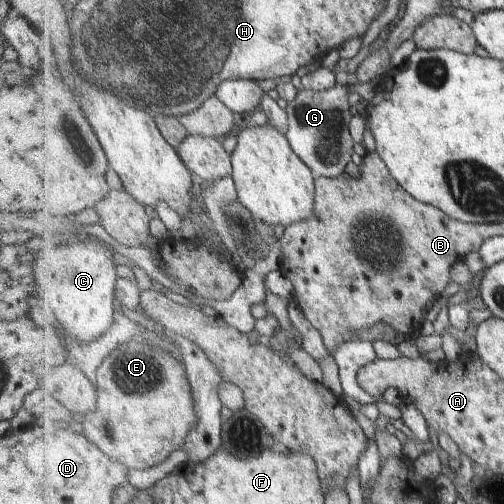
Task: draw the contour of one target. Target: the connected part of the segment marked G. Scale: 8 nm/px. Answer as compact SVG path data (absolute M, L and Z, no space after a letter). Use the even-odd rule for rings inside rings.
M337 83L322 91L301 89L295 99L286 105L290 126L286 137L315 176L338 177L345 172L345 166L353 156L354 142L348 132L352 116L349 90L345 86Z

